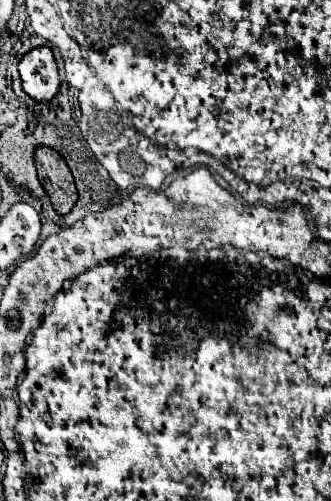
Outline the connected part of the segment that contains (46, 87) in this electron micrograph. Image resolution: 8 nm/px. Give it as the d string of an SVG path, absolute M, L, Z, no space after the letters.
M34 48L20 60L20 78L26 94L38 102L50 102L60 92L60 76L50 48Z

